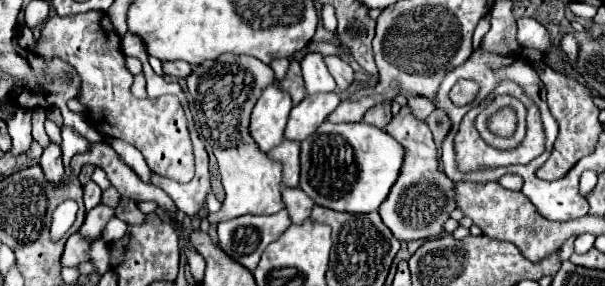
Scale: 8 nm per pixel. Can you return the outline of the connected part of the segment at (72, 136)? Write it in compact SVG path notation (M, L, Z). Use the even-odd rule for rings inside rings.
M64 126L62 128L62 159L64 168L70 176L70 158L73 158L74 154L82 154L82 152L88 152L92 142L86 140L84 136L80 136L74 128L68 128Z

